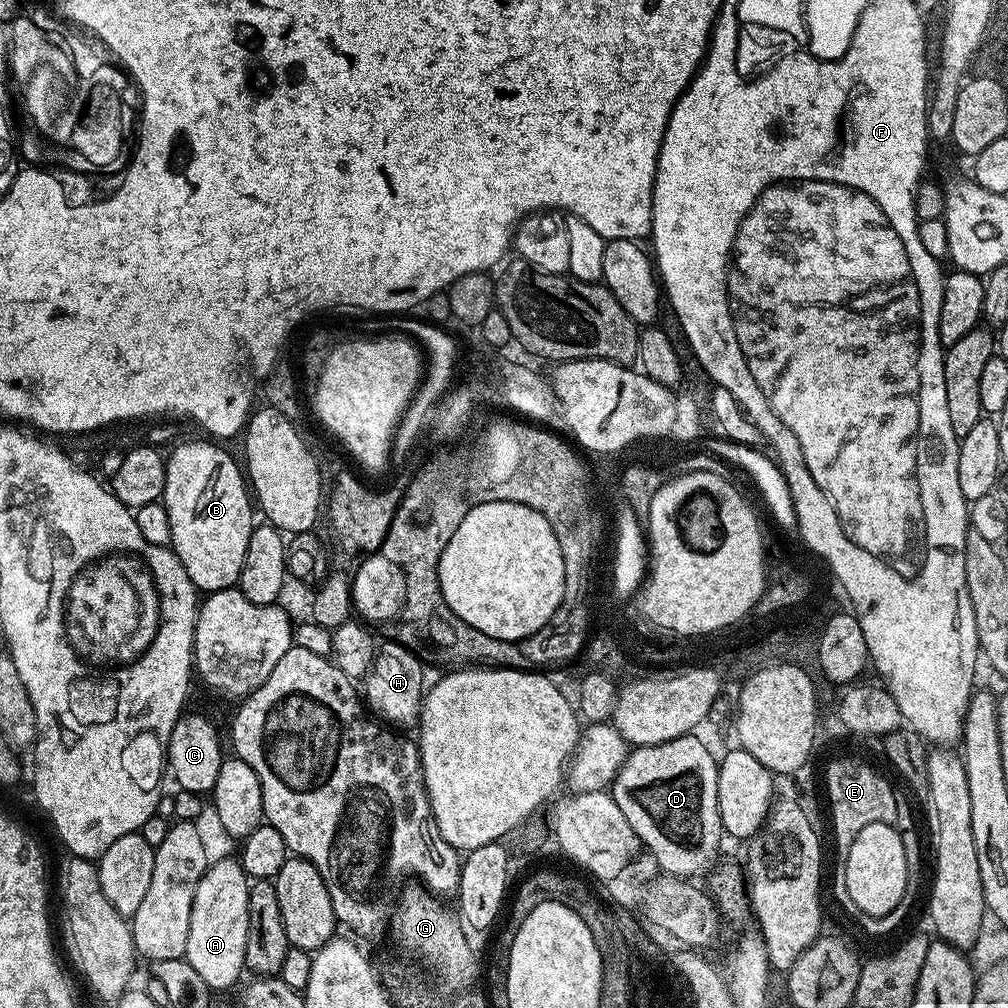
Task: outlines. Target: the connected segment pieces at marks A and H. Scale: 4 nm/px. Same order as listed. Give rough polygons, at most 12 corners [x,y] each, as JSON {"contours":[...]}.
{"contours":[[[211,863],[191,906],[185,960],[211,991],[245,971],[249,877]],[[385,639],[362,688],[389,725],[415,729],[426,665]]]}

